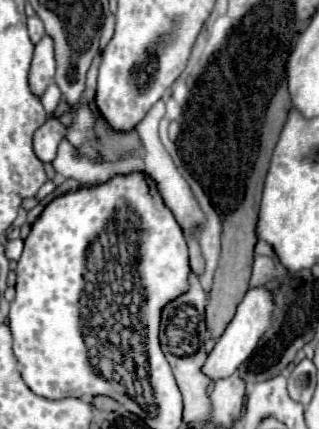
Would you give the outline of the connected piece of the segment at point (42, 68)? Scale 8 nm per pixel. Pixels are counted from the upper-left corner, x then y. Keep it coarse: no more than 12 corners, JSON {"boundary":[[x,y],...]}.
{"boundary":[[44,36],[34,50],[30,86],[42,94],[56,72],[54,40]]}

